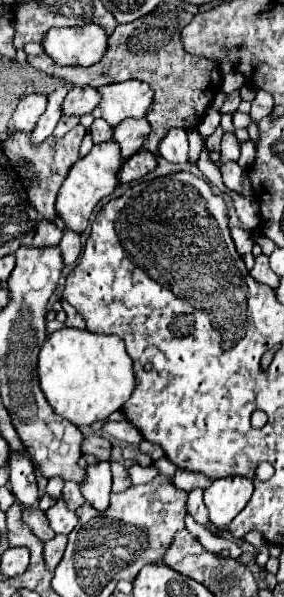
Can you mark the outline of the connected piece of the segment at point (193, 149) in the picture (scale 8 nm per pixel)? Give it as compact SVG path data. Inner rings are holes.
M191 130L187 136L189 136L189 164L195 166L203 150L203 138L199 136L197 130Z

